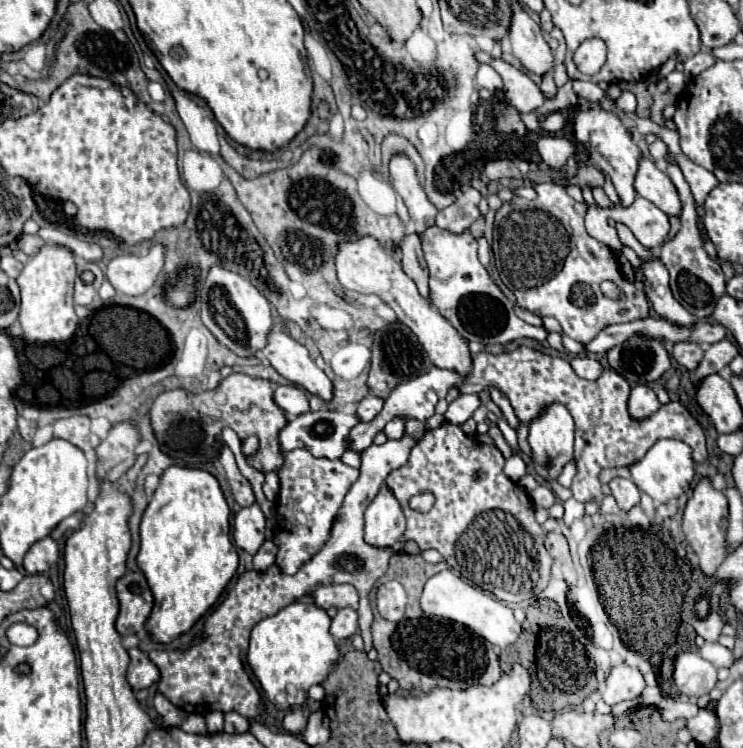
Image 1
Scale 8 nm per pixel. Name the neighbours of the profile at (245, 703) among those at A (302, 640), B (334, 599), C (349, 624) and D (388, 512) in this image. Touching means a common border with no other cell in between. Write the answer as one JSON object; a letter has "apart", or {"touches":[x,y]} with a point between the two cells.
{"A":{"touches":[268,617]},"B":{"touches":[338,584]},"C":{"touches":[357,620]},"D":{"touches":[364,522]}}

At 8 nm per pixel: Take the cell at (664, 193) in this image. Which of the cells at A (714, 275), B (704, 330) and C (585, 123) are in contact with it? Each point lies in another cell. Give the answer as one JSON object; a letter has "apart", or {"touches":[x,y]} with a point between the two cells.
{"A":{"touches":[676,190]},"B":"apart","C":{"touches":[635,176]}}

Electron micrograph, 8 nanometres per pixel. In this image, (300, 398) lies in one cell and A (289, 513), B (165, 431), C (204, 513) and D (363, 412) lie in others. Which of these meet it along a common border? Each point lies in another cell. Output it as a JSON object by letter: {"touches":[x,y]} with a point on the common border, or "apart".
{"A":"apart","B":{"touches":[277,404]},"C":"apart","D":"apart"}

